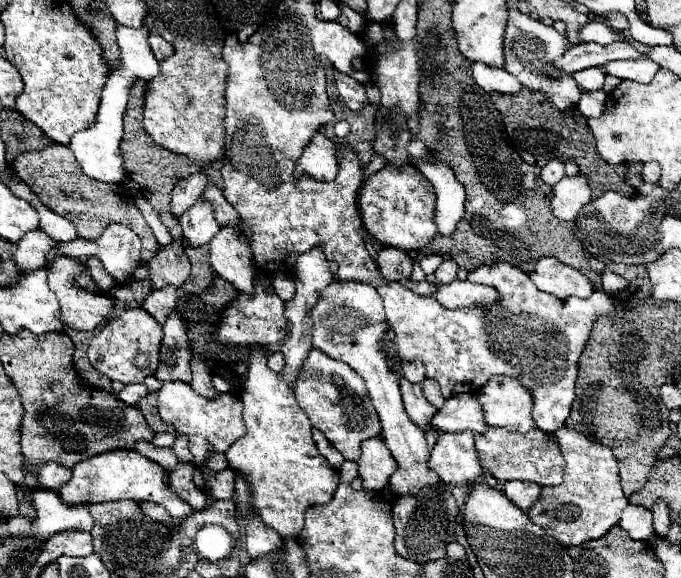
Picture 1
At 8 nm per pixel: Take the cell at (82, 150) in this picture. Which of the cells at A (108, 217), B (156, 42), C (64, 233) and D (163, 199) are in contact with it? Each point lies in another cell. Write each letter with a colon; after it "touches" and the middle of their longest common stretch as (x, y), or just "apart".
A: touches (85, 173)
B: touches (151, 48)
C: apart
D: touches (122, 125)

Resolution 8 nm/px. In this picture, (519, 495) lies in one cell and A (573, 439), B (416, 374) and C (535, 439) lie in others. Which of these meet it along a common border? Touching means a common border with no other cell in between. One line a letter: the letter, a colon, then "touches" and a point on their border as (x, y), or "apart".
A: touches (535, 501)
B: apart
C: touches (524, 480)

